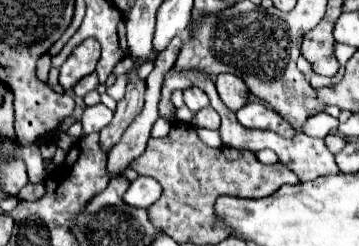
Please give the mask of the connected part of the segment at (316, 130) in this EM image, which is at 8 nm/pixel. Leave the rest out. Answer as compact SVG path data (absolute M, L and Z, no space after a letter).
M320 112L320 114L312 116L312 118L308 118L308 120L304 122L304 126L302 126L300 132L308 134L308 136L324 138L324 136L326 136L330 130L334 130L336 126L338 126L338 120L336 120L336 118L332 118L332 116L328 116L328 114Z

